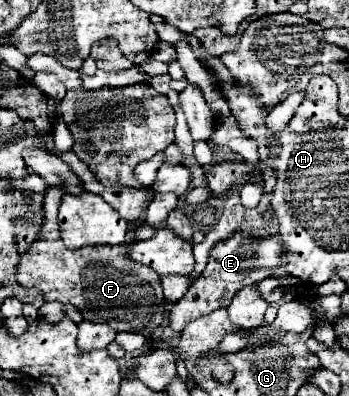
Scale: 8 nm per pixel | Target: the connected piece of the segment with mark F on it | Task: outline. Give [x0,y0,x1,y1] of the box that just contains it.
[16,186,166,336]

